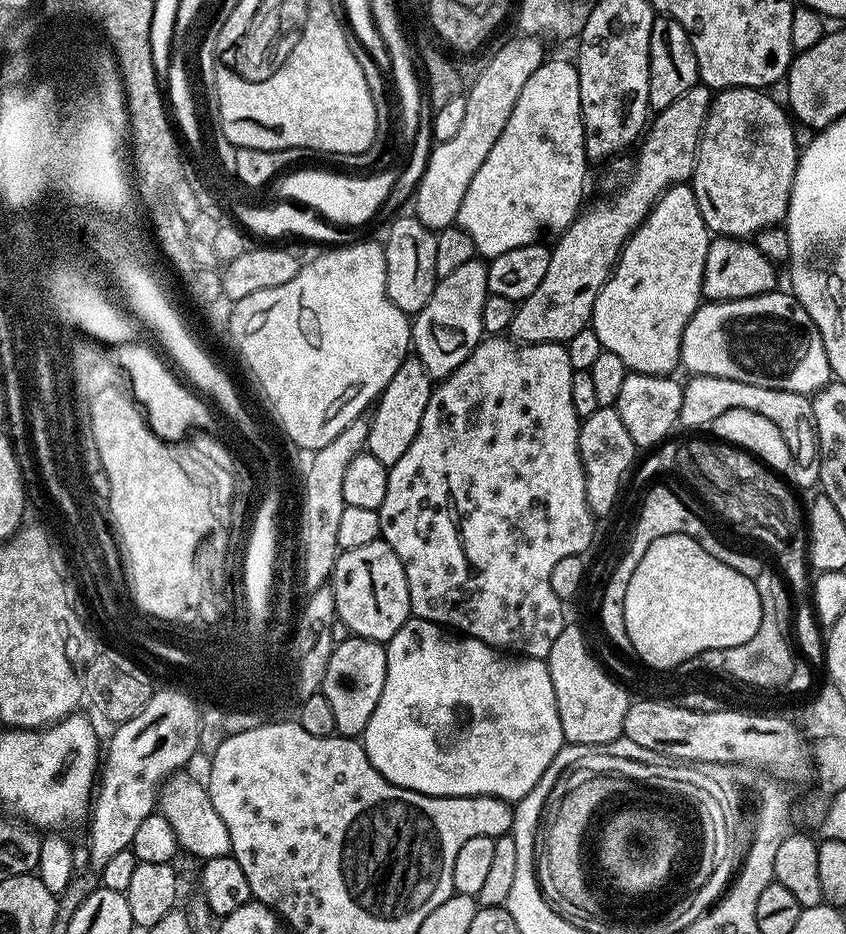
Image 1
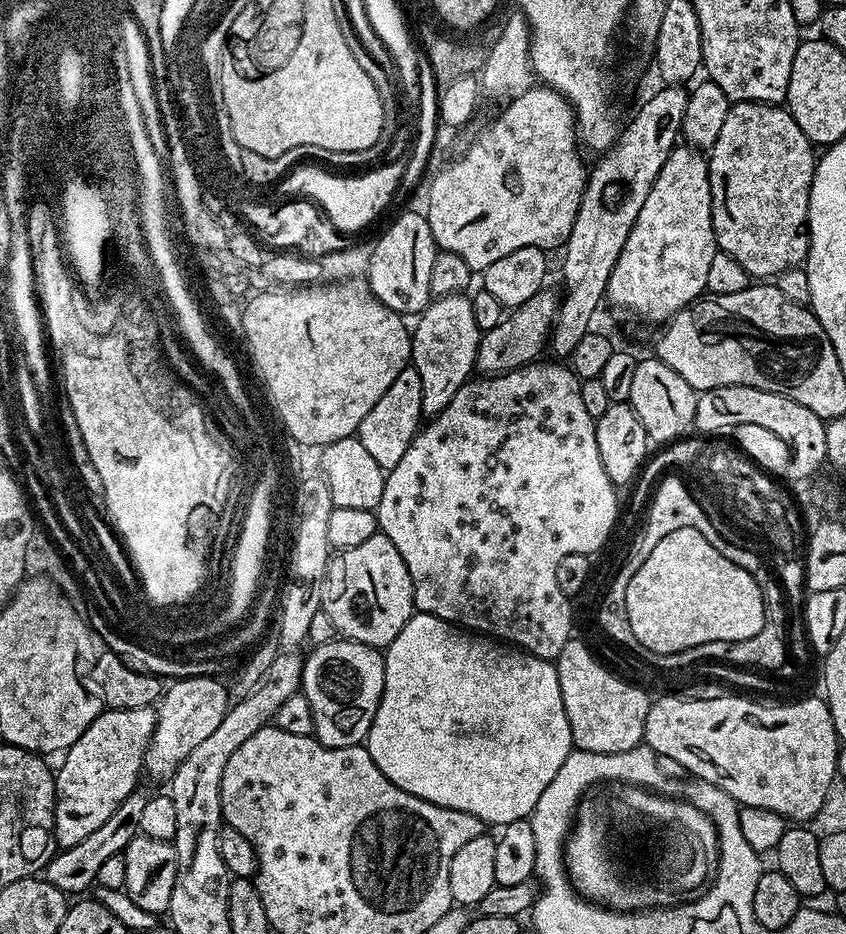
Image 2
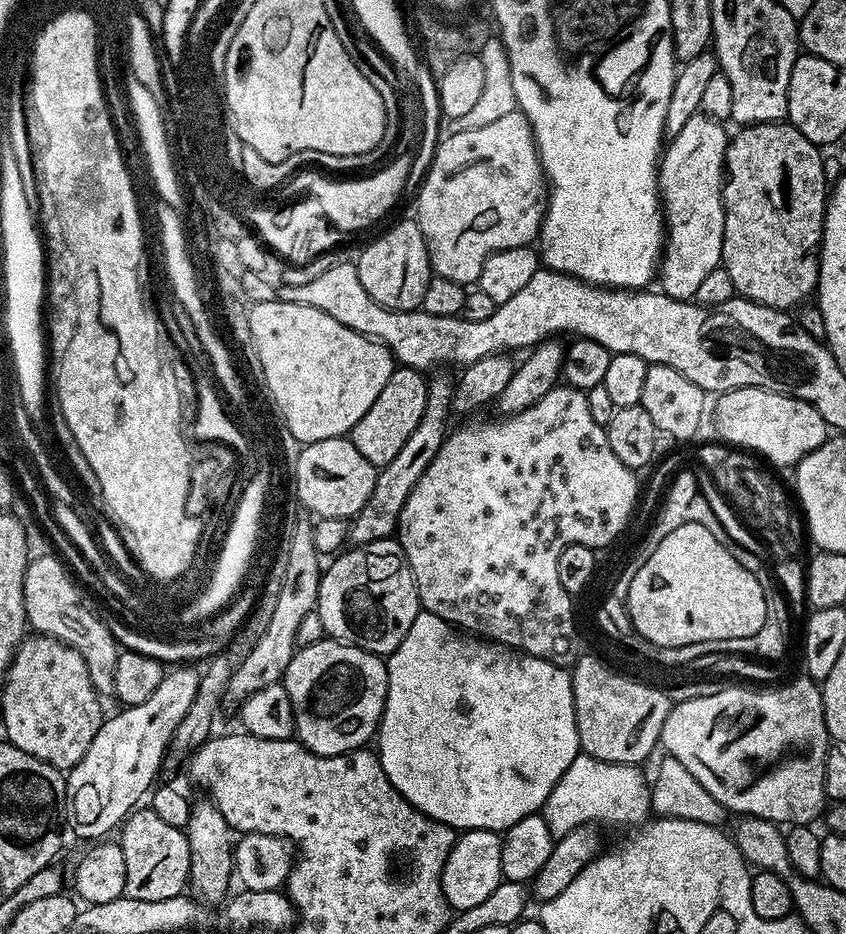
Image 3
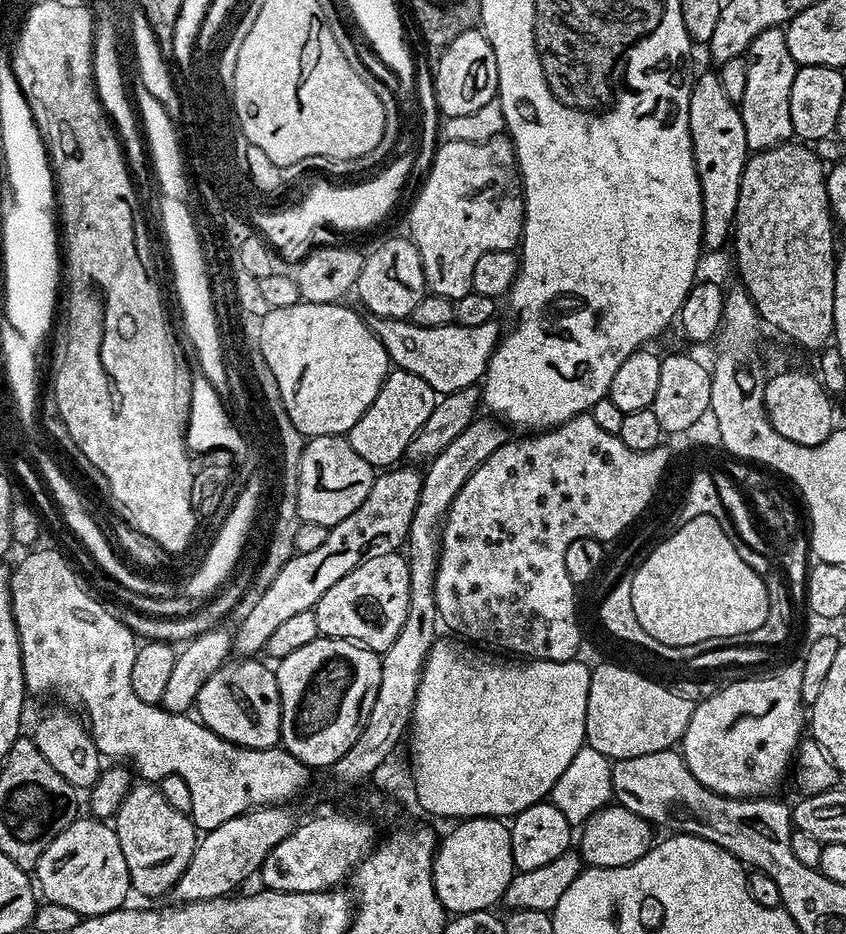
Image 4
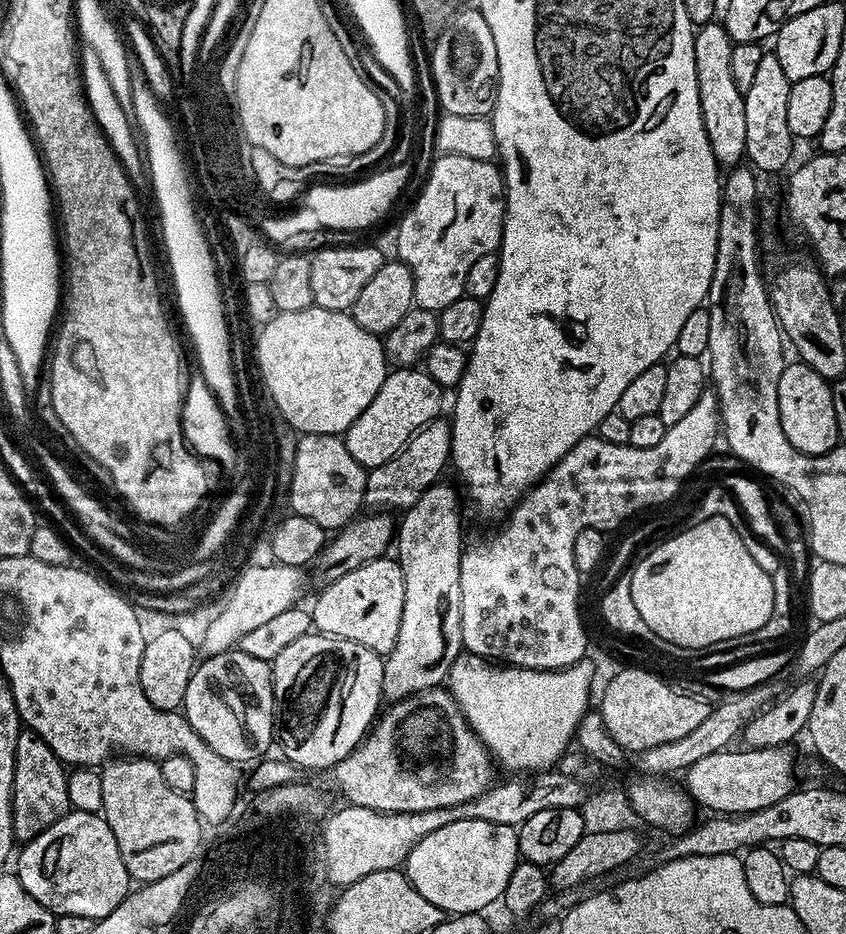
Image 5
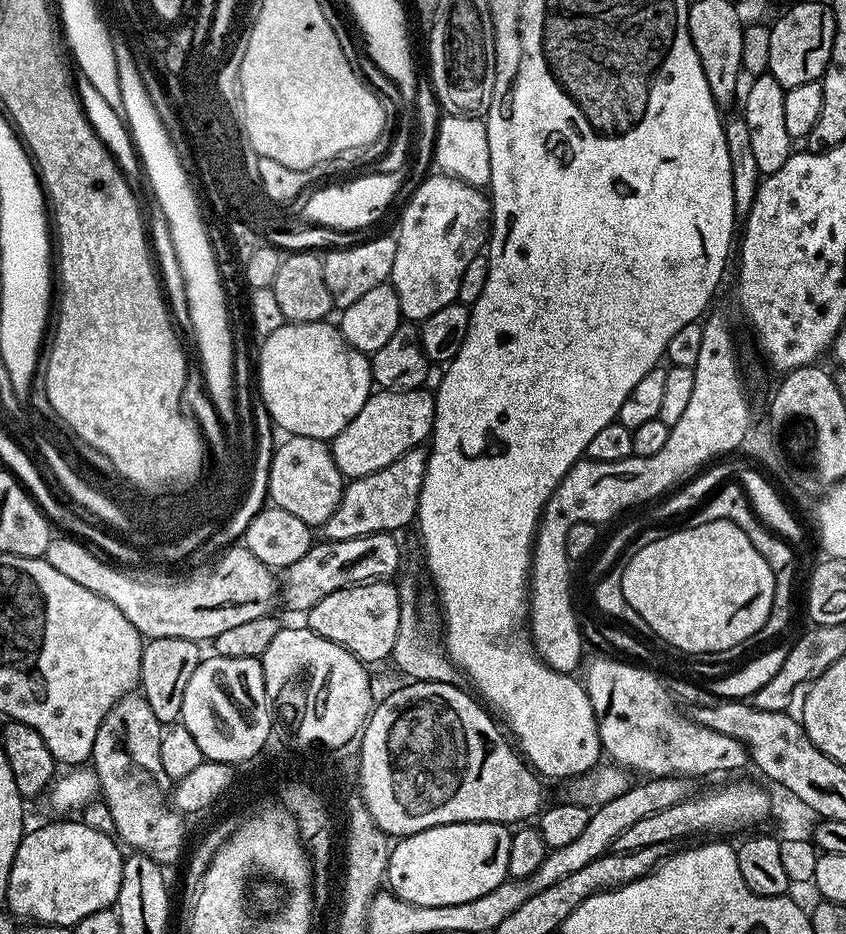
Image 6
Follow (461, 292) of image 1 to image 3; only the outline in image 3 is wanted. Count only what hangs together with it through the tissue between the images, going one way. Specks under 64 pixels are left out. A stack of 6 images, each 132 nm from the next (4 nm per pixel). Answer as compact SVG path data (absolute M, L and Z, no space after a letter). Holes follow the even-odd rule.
M444 374L433 375L436 377L431 377L428 380L426 410L422 410L422 419L419 420L418 426L414 426L414 434L410 434L410 438L406 438L406 443L402 445L402 450L398 450L394 462L390 462L377 471L374 490L366 502L366 506L362 506L358 515L351 517L350 540L353 545L387 540L397 531L402 506L406 502L410 490L414 490L418 478L422 478L422 474L430 466L430 462L434 462L438 450L444 445L444 440L450 431L448 419L453 419L454 416L452 399L456 393L456 385L453 377L440 375Z

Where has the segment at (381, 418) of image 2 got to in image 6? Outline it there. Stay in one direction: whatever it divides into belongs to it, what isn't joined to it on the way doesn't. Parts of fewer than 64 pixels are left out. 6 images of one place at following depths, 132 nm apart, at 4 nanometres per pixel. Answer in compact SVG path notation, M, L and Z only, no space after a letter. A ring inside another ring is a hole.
M415 388L405 392L373 391L354 418L330 442L332 457L345 478L359 478L390 466L402 454L421 447L432 435L436 398L431 391Z

